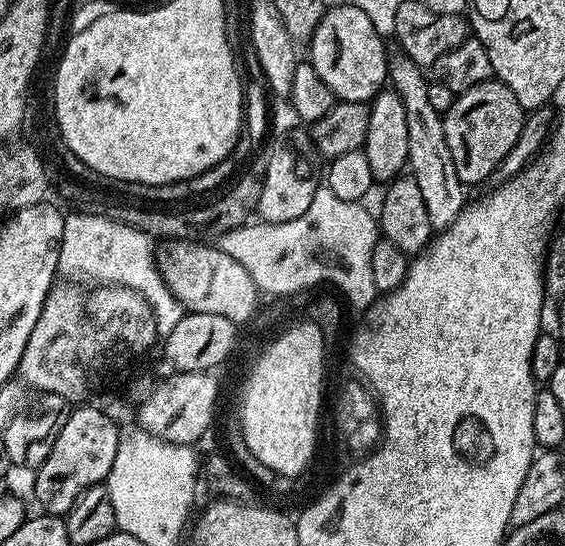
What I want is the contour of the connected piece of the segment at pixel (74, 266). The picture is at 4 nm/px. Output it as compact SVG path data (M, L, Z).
M67 213L65 220L58 257L59 275L78 284L127 286L140 291L152 308L159 335L171 334L176 324L180 324L184 309L162 279L151 237L126 223L118 223L100 214Z

